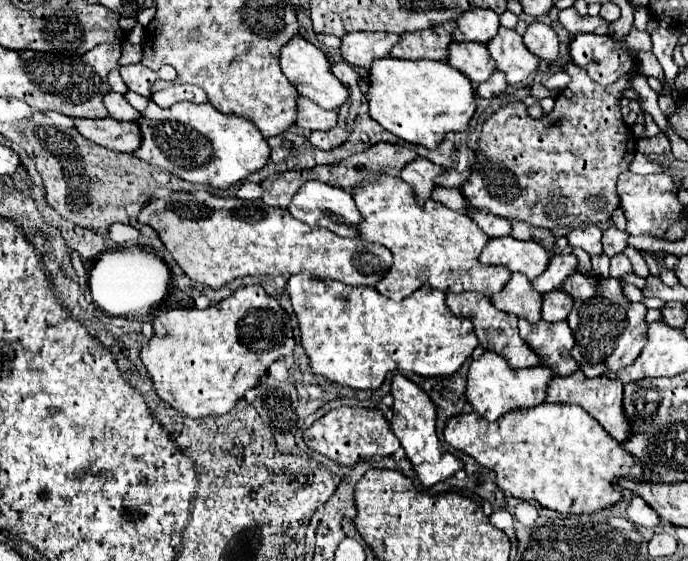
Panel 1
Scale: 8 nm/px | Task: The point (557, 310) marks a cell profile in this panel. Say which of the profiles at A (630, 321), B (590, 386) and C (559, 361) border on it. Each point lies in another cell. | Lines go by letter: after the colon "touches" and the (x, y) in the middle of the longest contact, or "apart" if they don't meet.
A: touches (571, 299)
B: apart
C: touches (552, 322)

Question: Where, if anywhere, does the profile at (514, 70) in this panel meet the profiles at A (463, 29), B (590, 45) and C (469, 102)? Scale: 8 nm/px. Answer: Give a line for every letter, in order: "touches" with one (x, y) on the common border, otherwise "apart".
A: touches (494, 35)
B: apart
C: apart

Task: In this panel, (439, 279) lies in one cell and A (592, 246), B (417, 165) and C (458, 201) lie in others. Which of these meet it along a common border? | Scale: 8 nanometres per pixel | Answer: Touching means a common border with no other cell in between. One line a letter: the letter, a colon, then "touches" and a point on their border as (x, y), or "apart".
A: apart
B: touches (413, 191)
C: touches (447, 206)

